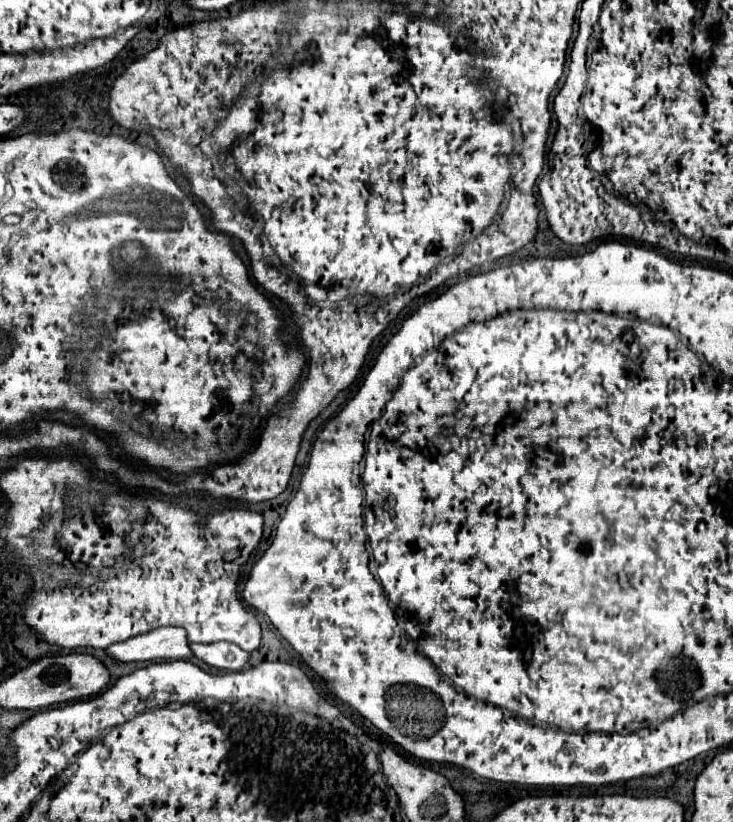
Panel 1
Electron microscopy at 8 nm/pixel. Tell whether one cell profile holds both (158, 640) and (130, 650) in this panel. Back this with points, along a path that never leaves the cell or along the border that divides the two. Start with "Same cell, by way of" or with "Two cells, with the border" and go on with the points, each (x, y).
Same cell, by way of (144, 641)

